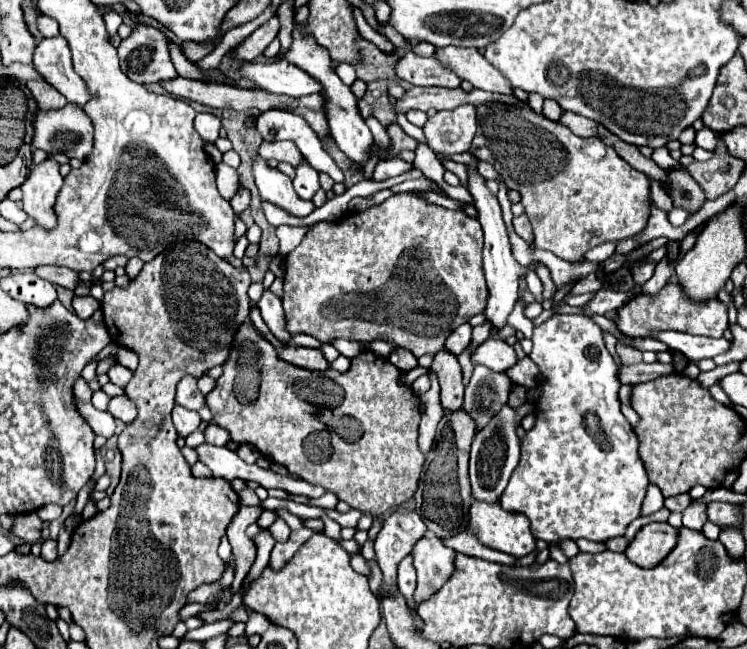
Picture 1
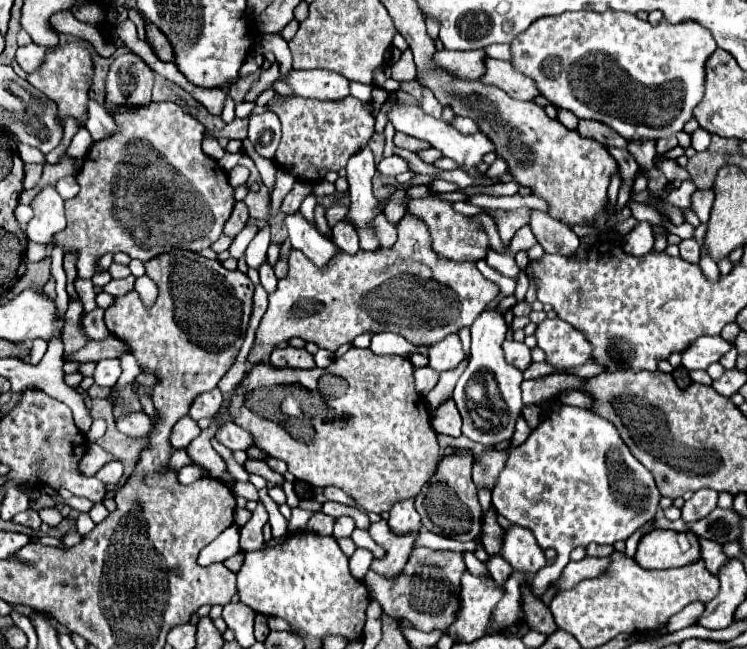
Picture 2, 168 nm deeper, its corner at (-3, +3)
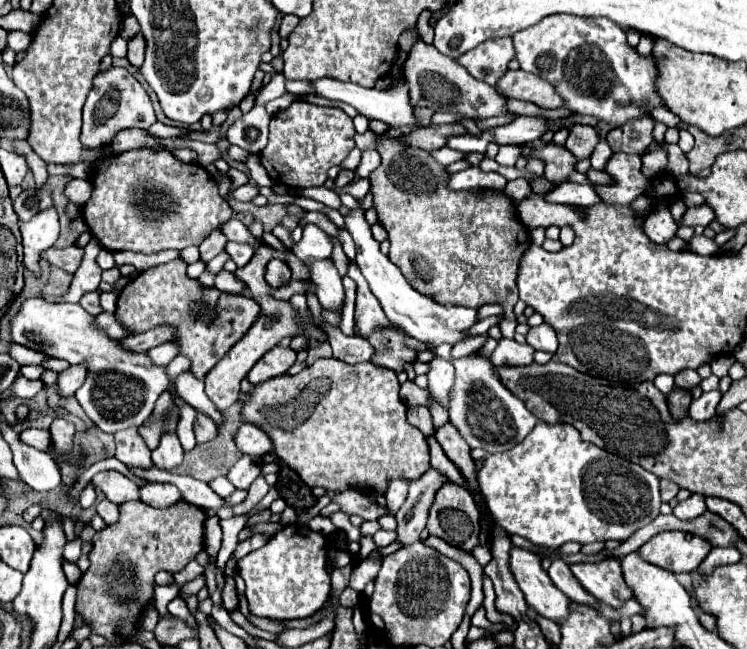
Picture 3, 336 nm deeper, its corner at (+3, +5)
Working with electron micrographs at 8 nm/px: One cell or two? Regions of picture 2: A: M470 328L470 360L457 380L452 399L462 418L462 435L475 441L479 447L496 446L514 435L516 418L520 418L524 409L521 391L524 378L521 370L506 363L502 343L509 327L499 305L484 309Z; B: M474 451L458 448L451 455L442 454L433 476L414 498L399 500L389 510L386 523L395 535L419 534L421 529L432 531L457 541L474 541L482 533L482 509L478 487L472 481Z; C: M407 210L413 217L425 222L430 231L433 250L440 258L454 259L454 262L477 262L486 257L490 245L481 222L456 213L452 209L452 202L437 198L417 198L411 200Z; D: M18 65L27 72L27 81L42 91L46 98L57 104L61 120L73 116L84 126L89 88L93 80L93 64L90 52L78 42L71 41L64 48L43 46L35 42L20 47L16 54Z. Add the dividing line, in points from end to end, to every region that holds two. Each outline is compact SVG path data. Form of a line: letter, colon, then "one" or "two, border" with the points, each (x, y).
A: one
B: two, border (414, 498), (413, 505), (424, 527)
C: one
D: two, border (53, 47), (46, 54), (40, 65), (28, 74)

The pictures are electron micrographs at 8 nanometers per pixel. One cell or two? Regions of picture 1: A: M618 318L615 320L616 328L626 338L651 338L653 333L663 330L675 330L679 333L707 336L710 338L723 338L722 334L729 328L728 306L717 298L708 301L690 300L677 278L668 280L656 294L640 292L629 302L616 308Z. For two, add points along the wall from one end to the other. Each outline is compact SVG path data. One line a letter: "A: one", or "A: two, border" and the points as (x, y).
A: one

